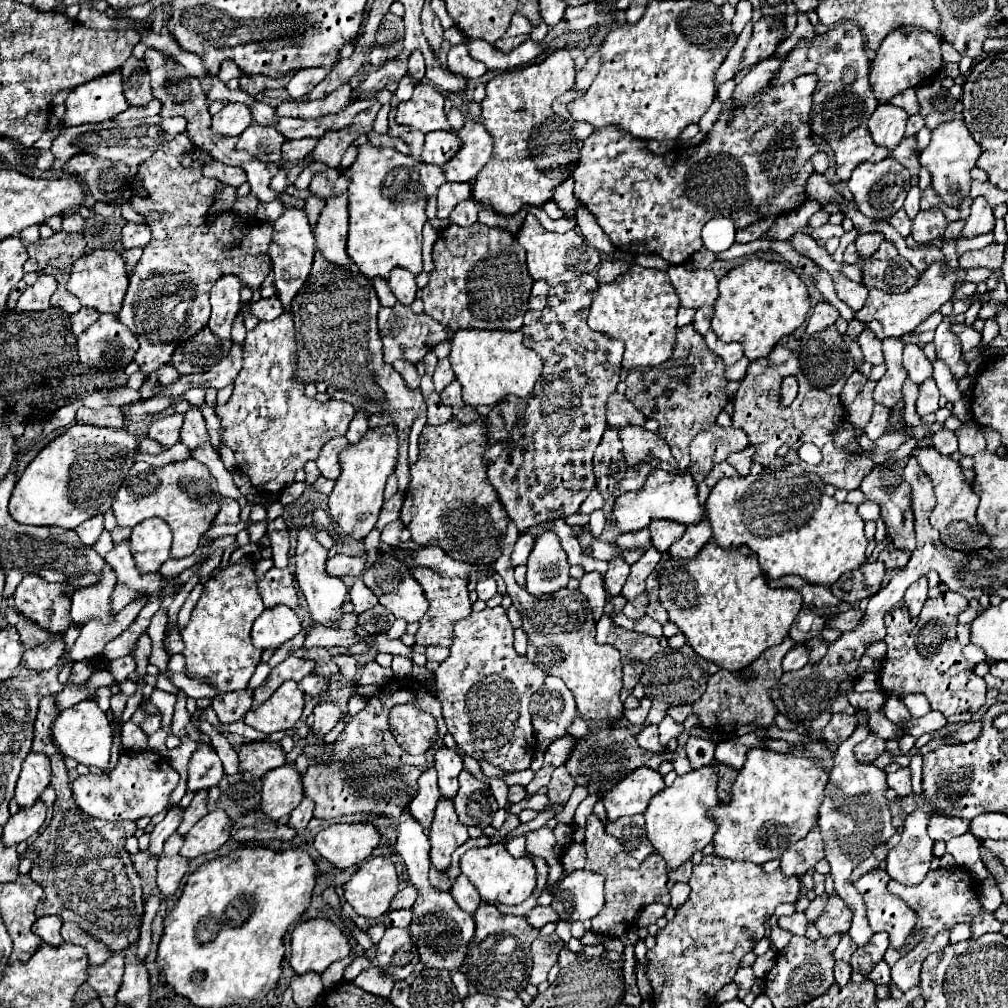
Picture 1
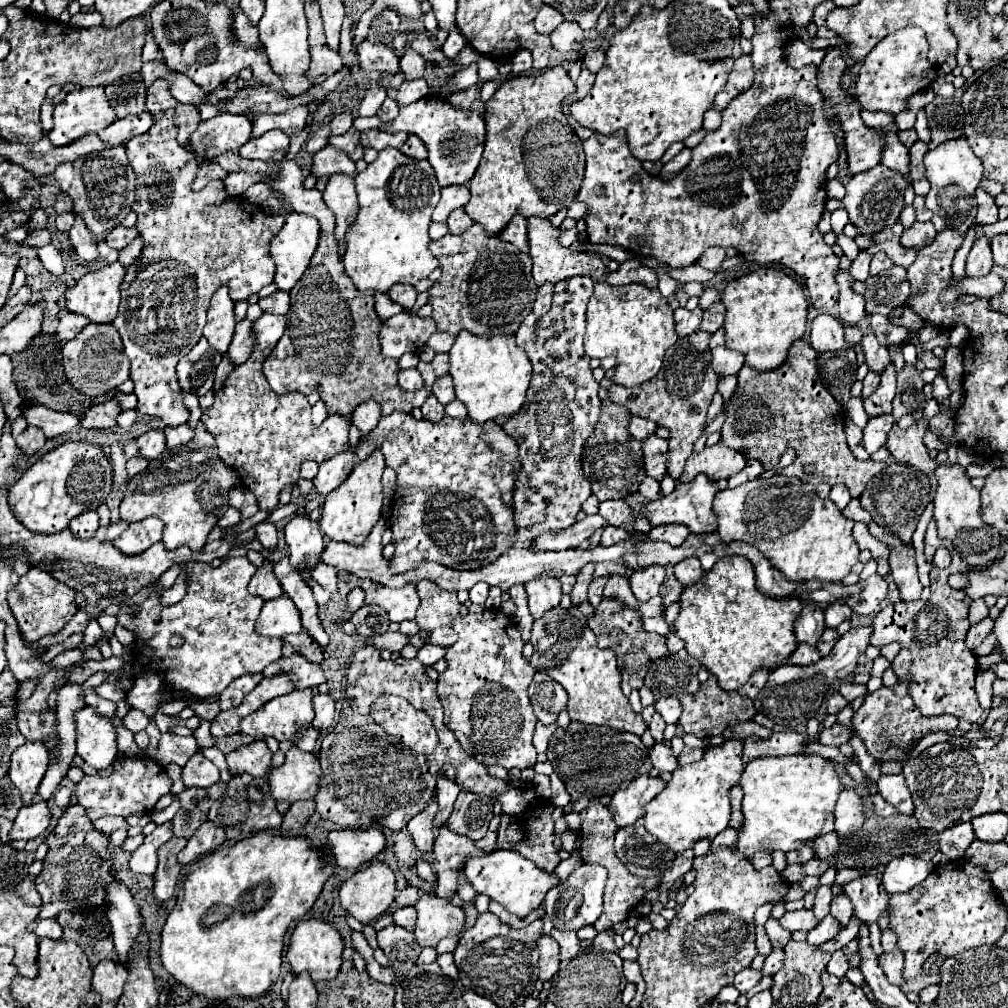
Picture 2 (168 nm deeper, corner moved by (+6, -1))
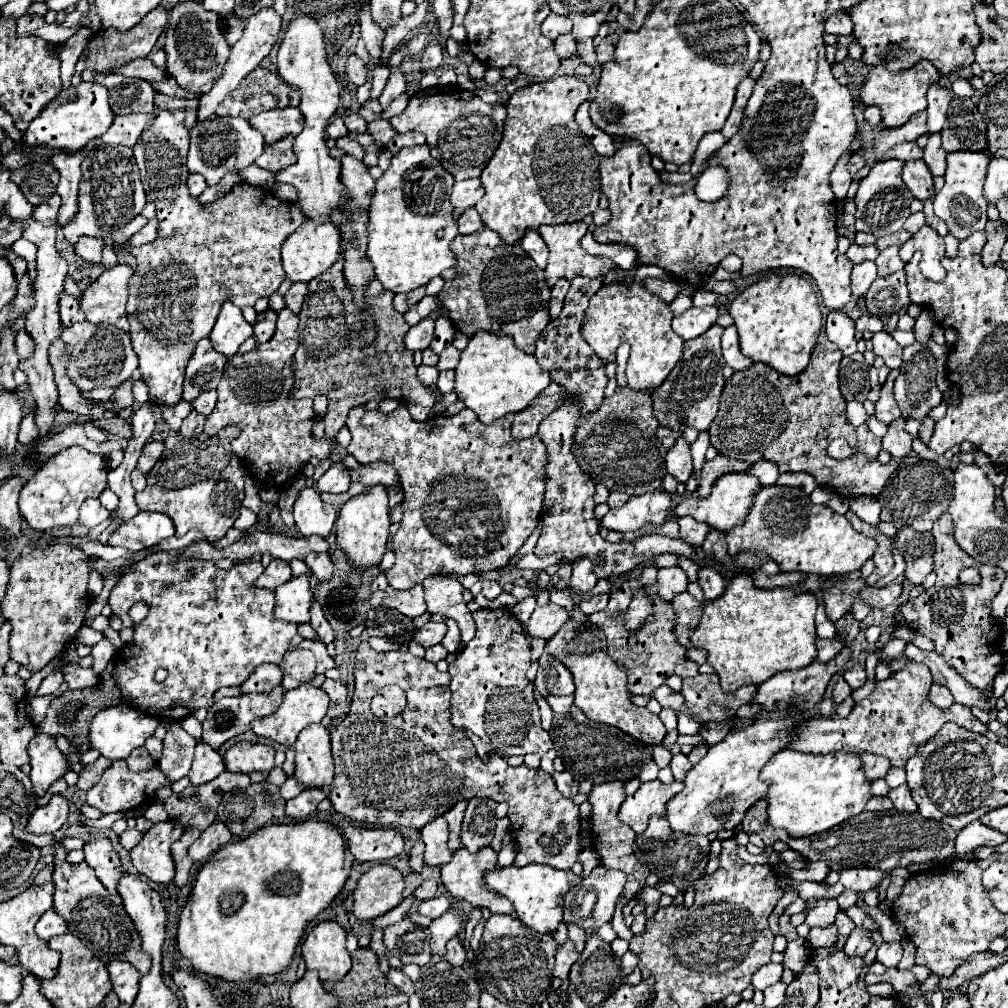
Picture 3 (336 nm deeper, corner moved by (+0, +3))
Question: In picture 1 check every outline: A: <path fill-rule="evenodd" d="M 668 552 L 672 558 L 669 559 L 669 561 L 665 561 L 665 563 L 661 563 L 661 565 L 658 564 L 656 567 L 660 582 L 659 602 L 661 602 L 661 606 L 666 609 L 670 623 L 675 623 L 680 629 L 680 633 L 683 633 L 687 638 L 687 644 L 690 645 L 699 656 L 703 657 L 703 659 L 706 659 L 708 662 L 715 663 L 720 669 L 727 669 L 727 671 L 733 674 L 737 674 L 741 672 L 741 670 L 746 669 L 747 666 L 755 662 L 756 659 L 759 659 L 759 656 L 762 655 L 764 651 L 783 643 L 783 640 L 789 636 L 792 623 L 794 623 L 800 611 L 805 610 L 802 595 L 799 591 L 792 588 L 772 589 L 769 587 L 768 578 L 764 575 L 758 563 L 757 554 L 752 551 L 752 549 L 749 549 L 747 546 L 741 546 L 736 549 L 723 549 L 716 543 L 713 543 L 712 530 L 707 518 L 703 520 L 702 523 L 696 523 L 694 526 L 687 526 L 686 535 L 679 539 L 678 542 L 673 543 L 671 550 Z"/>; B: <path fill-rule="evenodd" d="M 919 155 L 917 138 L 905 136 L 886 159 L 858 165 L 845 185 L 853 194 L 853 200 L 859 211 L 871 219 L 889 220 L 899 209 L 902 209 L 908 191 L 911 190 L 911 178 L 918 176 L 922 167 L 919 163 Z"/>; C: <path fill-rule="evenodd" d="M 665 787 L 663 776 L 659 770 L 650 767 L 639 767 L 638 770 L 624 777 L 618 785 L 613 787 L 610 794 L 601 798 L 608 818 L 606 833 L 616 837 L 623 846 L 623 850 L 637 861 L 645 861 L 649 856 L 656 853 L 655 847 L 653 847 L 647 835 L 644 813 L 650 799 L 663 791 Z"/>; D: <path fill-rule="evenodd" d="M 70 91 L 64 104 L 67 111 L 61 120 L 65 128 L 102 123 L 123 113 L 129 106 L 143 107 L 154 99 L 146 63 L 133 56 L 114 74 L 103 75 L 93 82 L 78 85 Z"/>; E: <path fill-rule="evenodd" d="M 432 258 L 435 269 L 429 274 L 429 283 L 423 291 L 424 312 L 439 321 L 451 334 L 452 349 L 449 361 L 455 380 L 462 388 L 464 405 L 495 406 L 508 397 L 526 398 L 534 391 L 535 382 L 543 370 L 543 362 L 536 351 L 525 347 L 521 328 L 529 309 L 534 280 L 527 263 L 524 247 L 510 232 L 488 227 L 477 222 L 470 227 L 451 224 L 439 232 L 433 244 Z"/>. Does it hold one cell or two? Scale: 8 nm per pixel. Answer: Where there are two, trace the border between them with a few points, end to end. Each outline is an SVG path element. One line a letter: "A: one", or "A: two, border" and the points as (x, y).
A: two, border (711, 541), (708, 541), (693, 559), (672, 559)
B: two, border (890, 156), (897, 160), (911, 176)
C: two, border (643, 814), (623, 815), (616, 820), (608, 822)
D: two, border (120, 70), (122, 94), (129, 105)
E: two, border (519, 330), (459, 328), (451, 335)

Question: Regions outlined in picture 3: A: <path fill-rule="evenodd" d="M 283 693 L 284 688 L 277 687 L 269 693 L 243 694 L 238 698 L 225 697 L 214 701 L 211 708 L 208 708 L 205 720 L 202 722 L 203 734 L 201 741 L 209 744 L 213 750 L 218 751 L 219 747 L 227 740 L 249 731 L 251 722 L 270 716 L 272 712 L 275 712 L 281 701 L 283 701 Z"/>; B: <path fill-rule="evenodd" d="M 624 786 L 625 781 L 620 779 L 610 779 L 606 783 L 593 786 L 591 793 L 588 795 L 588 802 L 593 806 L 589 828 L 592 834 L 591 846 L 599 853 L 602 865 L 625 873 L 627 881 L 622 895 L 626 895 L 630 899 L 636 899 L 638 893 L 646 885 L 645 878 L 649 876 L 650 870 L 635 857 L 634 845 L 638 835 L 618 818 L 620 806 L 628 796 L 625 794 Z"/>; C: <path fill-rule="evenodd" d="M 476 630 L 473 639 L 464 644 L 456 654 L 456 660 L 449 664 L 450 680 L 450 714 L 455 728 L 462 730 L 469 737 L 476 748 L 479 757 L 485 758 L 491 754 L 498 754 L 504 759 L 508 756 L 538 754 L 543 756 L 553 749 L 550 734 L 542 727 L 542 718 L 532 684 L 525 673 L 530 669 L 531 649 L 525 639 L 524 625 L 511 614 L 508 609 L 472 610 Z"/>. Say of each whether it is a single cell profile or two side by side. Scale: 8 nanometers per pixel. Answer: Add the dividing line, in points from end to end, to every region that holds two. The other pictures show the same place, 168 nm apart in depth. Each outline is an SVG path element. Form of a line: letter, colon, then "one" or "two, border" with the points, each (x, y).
A: one
B: one
C: one

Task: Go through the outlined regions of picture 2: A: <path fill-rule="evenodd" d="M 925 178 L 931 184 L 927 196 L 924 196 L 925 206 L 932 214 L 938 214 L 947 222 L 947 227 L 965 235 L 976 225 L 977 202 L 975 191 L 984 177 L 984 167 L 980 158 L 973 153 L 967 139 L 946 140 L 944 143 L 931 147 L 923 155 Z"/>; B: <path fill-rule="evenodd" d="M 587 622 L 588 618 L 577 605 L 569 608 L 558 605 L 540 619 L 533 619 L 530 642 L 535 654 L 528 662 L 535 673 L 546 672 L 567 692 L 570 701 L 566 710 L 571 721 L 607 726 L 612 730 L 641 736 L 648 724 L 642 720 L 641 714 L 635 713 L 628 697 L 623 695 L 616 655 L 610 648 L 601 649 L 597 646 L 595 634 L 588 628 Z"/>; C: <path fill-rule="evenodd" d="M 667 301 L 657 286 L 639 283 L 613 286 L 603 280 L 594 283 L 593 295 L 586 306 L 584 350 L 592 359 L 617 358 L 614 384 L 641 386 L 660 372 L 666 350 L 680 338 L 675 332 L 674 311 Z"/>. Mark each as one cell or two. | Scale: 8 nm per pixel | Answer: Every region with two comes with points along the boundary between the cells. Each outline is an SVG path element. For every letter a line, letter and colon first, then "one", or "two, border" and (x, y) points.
A: one
B: one
C: one

